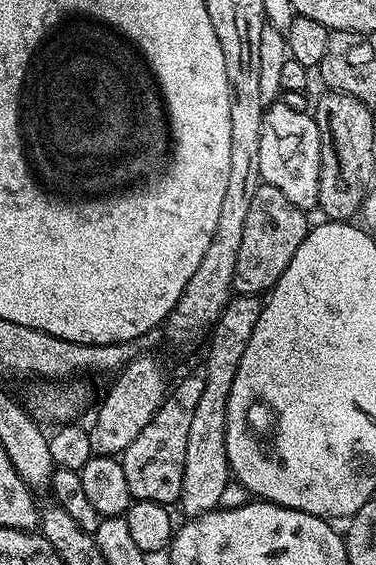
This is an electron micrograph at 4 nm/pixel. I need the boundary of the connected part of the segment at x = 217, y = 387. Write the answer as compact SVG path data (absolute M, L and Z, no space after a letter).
M233 295L225 304L225 310L219 315L208 334L209 350L205 353L203 372L203 395L199 395L199 404L195 406L195 415L191 415L191 427L187 434L187 455L183 463L183 483L179 508L186 518L198 517L200 513L209 513L217 508L219 494L231 480L231 470L225 447L225 420L227 419L227 399L231 393L231 383L235 383L235 371L239 371L239 359L247 351L251 331L259 323L263 301L257 295Z

